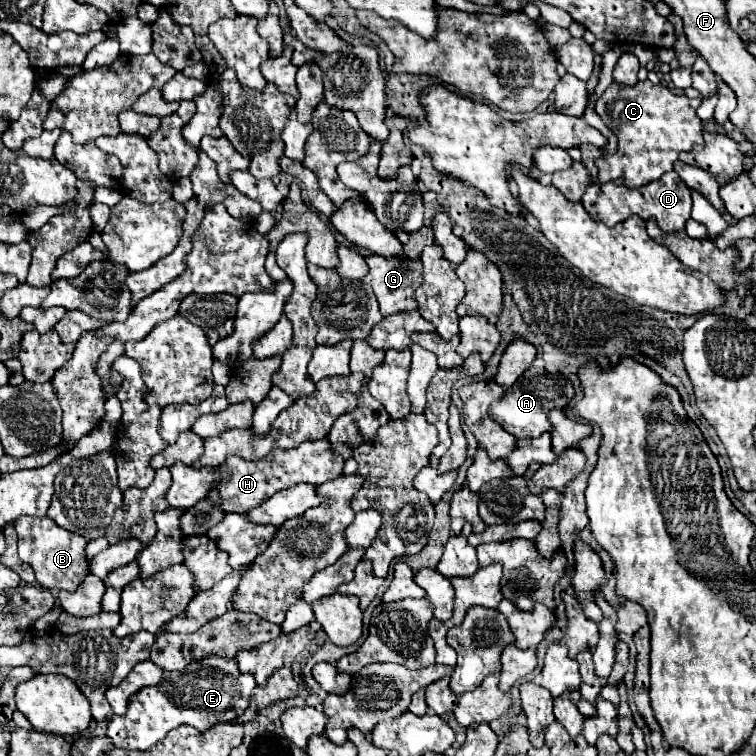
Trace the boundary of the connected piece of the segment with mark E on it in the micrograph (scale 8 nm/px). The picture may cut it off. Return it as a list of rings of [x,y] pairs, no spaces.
[[[208,656],[192,662],[180,672],[166,672],[160,684],[148,686],[132,696],[128,712],[124,716],[112,716],[106,736],[120,748],[148,750],[160,742],[168,730],[180,724],[190,724],[204,732],[220,722],[236,720],[248,708],[254,688],[256,680],[248,674],[242,674],[236,666],[236,660]]]

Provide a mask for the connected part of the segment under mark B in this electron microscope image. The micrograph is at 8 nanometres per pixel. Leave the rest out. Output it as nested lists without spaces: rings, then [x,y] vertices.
[[[18,518],[14,522],[18,532],[18,556],[22,562],[30,564],[36,580],[46,590],[68,590],[74,592],[76,586],[88,574],[88,558],[86,558],[86,540],[78,534],[72,534],[60,528],[50,518]]]

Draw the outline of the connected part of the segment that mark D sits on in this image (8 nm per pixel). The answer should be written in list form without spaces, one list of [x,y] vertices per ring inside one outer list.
[[[672,170],[668,174],[662,174],[656,182],[648,182],[636,190],[626,188],[622,184],[622,178],[600,184],[596,182],[594,186],[590,186],[584,196],[582,196],[582,204],[590,214],[596,214],[602,222],[606,222],[608,226],[614,226],[620,220],[626,220],[628,216],[636,214],[642,220],[648,218],[656,218],[658,226],[664,232],[676,232],[676,230],[684,230],[686,220],[690,218],[690,208],[692,208],[692,200],[690,200],[690,188],[682,182],[682,178]]]

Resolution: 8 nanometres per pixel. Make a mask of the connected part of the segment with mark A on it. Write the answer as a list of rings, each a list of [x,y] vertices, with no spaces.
[[[528,368],[520,380],[510,386],[504,394],[504,398],[496,400],[492,406],[490,406],[490,414],[492,418],[502,424],[510,434],[514,434],[518,440],[522,438],[536,438],[544,432],[550,432],[552,424],[548,420],[548,414],[550,410],[554,408],[562,408],[566,406],[570,400],[574,398],[574,390],[572,390],[572,382],[558,376],[558,374],[550,374],[542,368]]]

